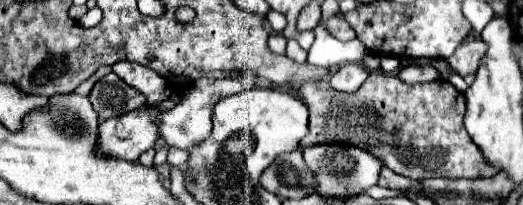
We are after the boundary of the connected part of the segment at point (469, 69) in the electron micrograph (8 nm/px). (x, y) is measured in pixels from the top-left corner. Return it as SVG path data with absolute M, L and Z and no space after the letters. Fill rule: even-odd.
M470 40L470 42L460 44L456 48L456 54L452 54L452 58L448 58L448 62L450 62L450 66L460 76L476 74L478 64L480 64L480 58L484 56L486 50L488 50L488 44L486 42L482 42L482 40Z

